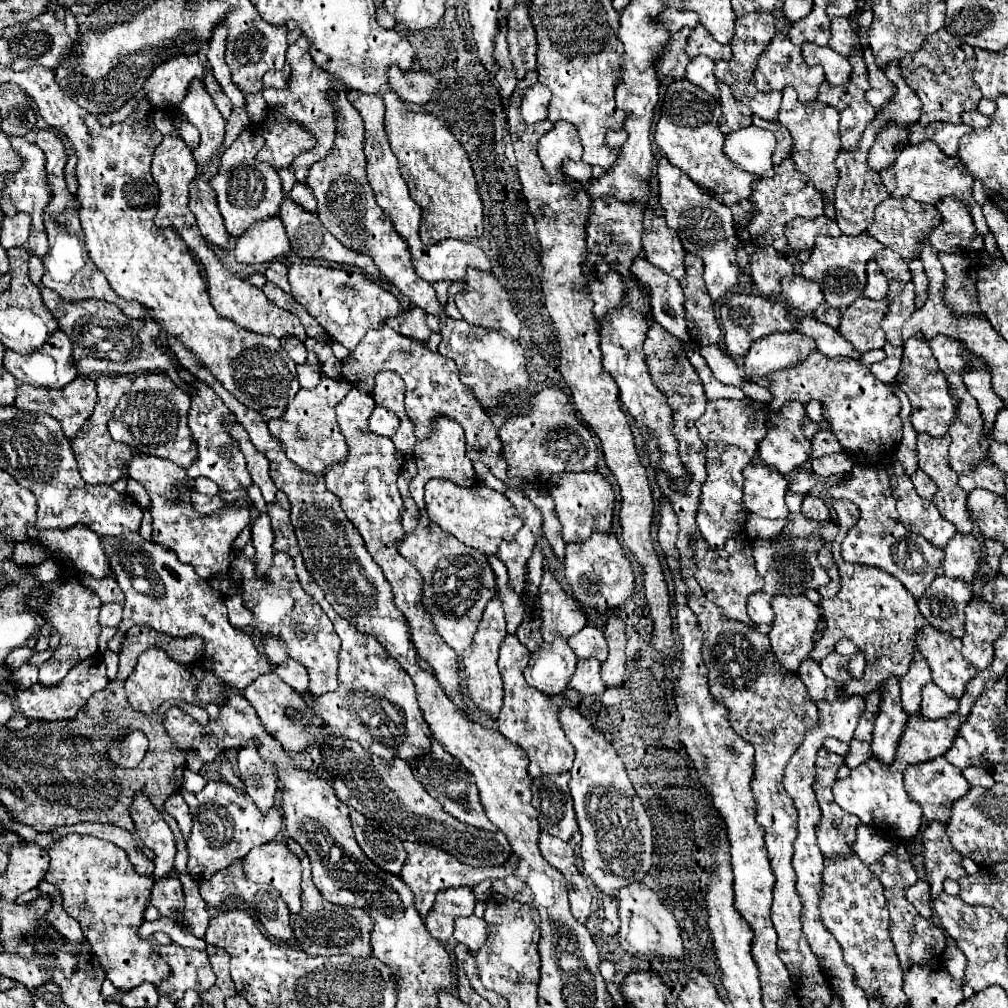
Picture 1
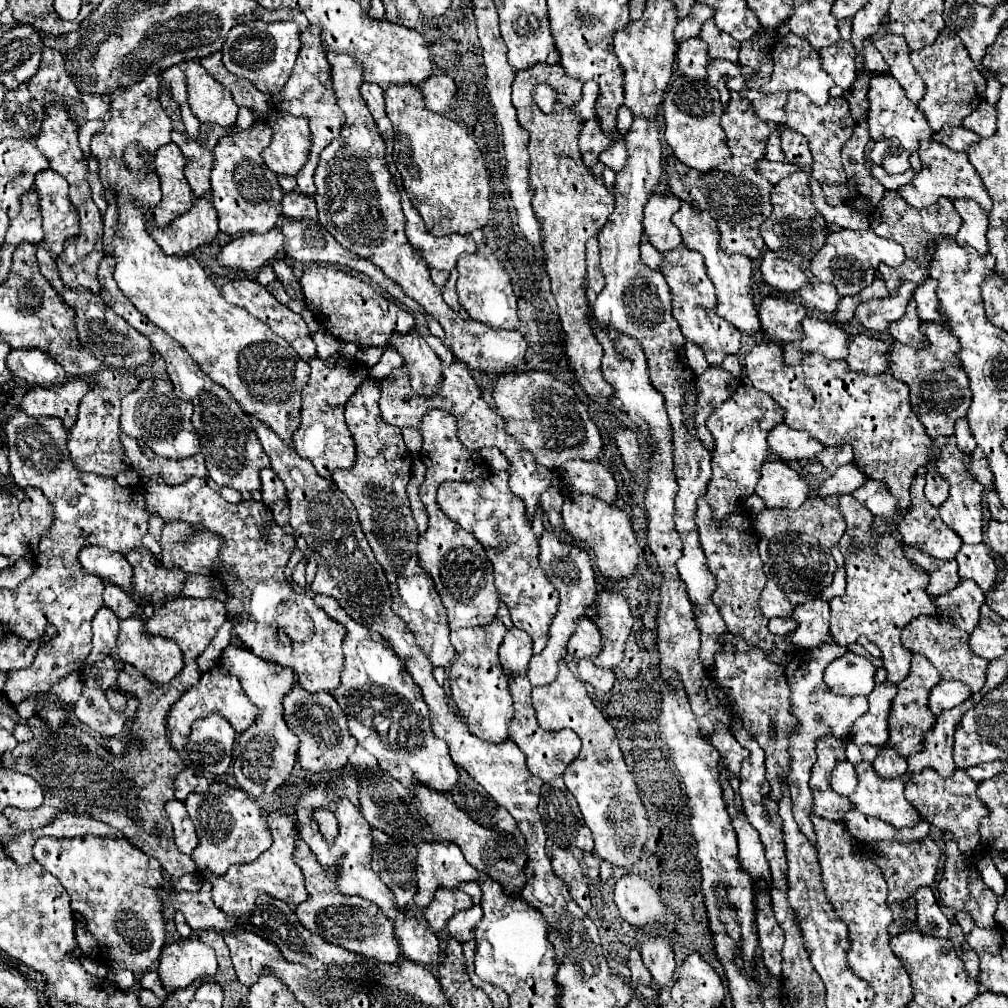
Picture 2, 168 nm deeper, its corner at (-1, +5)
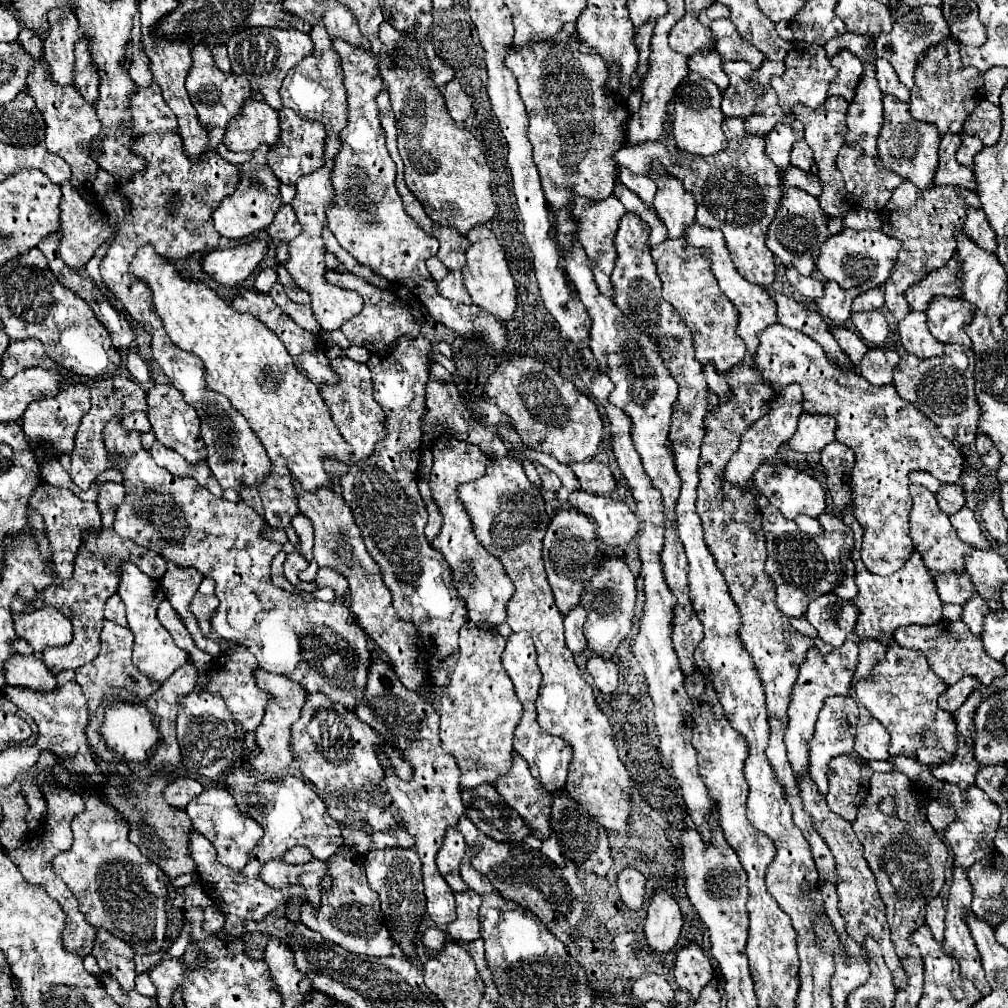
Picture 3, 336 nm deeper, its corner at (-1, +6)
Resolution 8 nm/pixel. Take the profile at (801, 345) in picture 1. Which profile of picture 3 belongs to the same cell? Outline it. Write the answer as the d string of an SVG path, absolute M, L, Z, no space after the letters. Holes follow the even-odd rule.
M836 327L836 329L834 329L834 337L838 337L842 349L846 349L846 353L850 353L850 359L852 359L854 363L858 363L858 361L864 357L864 353L868 351L866 343L858 337L858 333L854 333L854 331L850 331L850 329Z

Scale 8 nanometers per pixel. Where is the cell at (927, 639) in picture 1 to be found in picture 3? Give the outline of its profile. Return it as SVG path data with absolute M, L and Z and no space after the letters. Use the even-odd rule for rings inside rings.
M940 621L938 625L928 625L928 627L900 627L894 635L894 641L900 647L908 647L908 649L918 649L926 655L930 669L942 677L948 685L954 685L956 681L960 681L966 675L972 675L976 679L980 679L982 685L990 685L996 677L1004 677L1006 669L1000 661L994 661L982 645L982 639L972 635L970 629L966 629L966 625L962 621L956 623L948 623L948 621Z

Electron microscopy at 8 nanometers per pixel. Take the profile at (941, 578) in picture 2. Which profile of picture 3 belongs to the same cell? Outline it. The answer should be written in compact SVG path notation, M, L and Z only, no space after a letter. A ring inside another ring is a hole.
M968 573L940 575L940 577L936 577L936 587L938 587L938 595L944 603L956 603L956 605L968 603L970 597L976 593Z

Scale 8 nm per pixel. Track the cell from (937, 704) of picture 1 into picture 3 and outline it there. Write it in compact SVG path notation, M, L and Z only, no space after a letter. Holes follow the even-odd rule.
M964 677L962 681L950 685L950 687L942 693L942 697L938 699L938 705L940 705L942 709L954 713L954 711L968 699L968 695L970 695L976 687L980 687L980 681L978 681L978 679L974 679L974 677Z

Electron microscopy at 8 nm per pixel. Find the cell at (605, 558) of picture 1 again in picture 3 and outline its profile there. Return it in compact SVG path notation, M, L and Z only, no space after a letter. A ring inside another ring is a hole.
M576 491L568 499L598 525L598 535L606 545L626 545L638 533L638 517L622 501L586 491Z

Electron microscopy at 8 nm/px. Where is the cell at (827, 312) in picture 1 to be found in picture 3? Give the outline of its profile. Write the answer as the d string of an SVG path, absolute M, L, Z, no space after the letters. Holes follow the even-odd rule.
M880 309L870 313L854 313L852 321L864 341L868 341L870 345L882 345L888 337L888 321Z

